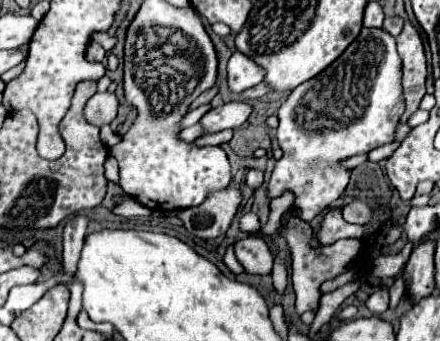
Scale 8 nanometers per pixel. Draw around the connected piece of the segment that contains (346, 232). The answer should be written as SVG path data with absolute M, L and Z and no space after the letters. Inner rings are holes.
M334 209L324 217L322 227L318 231L318 239L320 239L322 245L330 245L330 243L334 243L338 239L344 239L344 237L362 237L362 239L366 239L368 229L370 227L360 227L360 225L346 223L342 219L342 211Z

